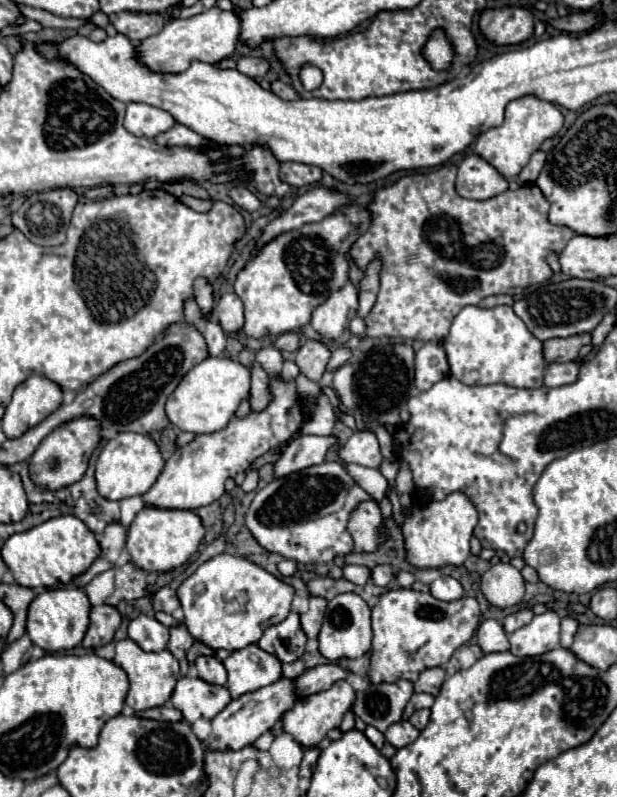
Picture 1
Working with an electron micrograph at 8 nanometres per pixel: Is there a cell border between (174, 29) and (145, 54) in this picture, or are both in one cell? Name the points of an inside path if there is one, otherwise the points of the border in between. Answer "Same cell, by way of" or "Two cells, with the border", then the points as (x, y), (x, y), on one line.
Same cell, by way of (158, 43)

